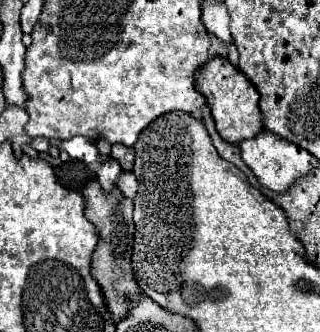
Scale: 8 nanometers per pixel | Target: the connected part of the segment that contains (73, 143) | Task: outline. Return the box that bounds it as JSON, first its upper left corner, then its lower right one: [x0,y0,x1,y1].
[59,136,99,164]

